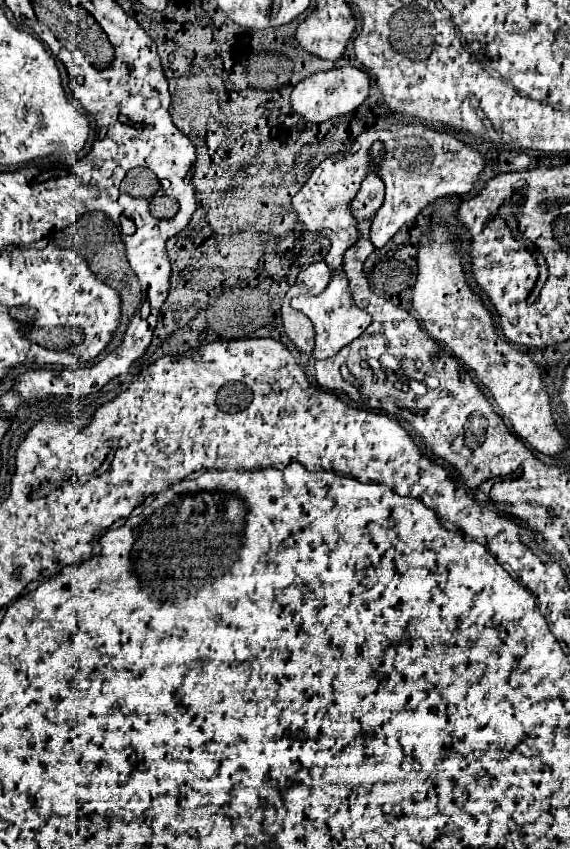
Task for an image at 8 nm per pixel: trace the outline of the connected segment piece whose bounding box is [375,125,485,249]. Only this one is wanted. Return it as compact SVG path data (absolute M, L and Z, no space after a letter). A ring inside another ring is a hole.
M407 125L399 131L379 131L379 133L391 133L395 141L393 161L385 159L385 171L377 171L379 177L385 183L385 201L383 207L375 213L375 247L381 249L391 241L391 237L405 225L415 221L419 211L433 203L437 197L445 195L467 195L473 191L473 185L485 169L485 159L479 151L465 145L463 141L433 131L425 125ZM411 151L423 151L423 153L411 153Z

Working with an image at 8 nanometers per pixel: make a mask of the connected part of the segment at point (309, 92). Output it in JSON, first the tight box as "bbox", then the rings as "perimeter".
{"bbox":[291,65,371,123],"perimeter":[[[347,65],[347,67],[335,67],[331,71],[313,73],[311,77],[299,81],[297,87],[291,93],[291,105],[307,121],[323,123],[323,121],[329,121],[333,117],[347,115],[347,113],[355,111],[367,99],[369,85],[371,85],[369,73],[361,71],[359,67],[351,67],[351,65]]]}

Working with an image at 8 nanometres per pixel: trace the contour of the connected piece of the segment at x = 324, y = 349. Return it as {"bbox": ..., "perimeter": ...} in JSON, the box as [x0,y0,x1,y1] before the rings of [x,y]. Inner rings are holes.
{"bbox":[291,267,373,359],"perimeter":[[[331,267],[331,281],[329,281],[327,289],[321,295],[315,295],[311,299],[297,299],[295,297],[295,299],[291,299],[291,307],[305,313],[315,325],[315,349],[311,353],[313,359],[329,359],[329,357],[333,357],[345,345],[349,345],[353,339],[357,339],[373,321],[369,317],[369,313],[355,307],[343,267]]]}

